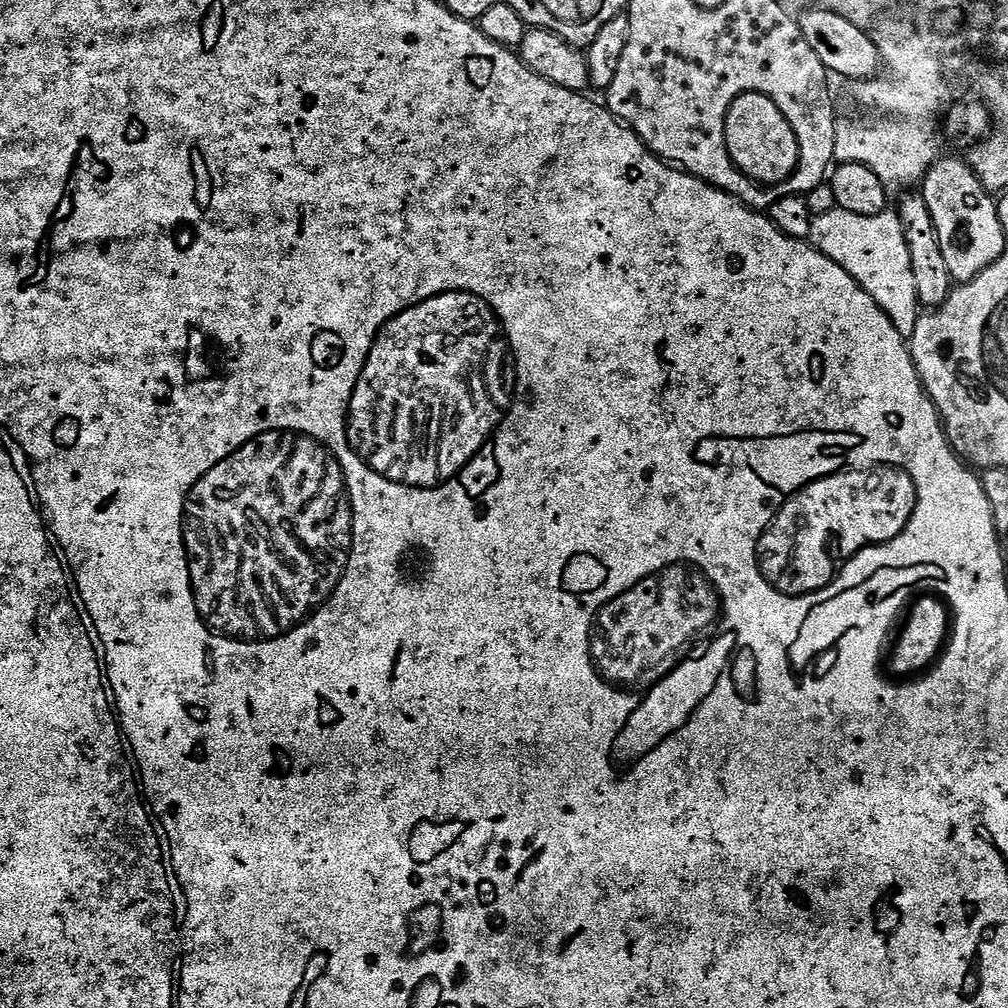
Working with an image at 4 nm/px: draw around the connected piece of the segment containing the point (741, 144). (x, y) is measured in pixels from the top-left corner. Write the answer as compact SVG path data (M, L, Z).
M744 92L732 100L724 127L727 152L741 173L761 186L783 185L795 175L800 163L800 143L790 122L773 100L757 92Z

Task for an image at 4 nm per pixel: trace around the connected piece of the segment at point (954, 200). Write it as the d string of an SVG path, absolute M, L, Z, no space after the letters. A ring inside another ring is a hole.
M967 159L937 160L924 176L922 195L926 206L930 206L930 218L934 218L934 227L938 230L938 242L942 242L942 255L946 257L953 281L967 282L975 279L1006 251L1004 244L1006 229L1000 221L997 197L982 186L982 182L976 177L976 171L968 165Z

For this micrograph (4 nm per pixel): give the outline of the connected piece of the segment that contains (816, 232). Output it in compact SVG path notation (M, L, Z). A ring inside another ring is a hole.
M833 210L815 217L810 237L812 247L826 258L838 262L878 306L894 322L898 334L911 338L922 315L918 286L914 286L914 270L910 270L910 250L902 230L902 222L895 211L885 210L877 216L859 216Z

